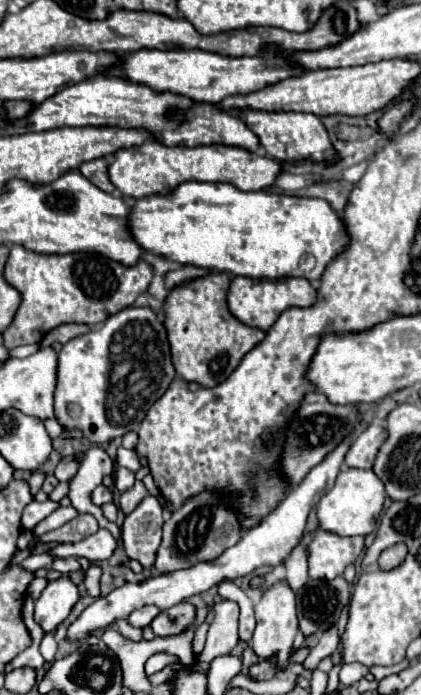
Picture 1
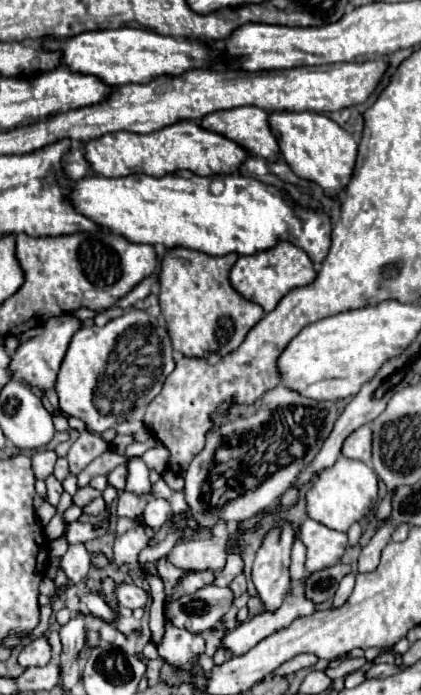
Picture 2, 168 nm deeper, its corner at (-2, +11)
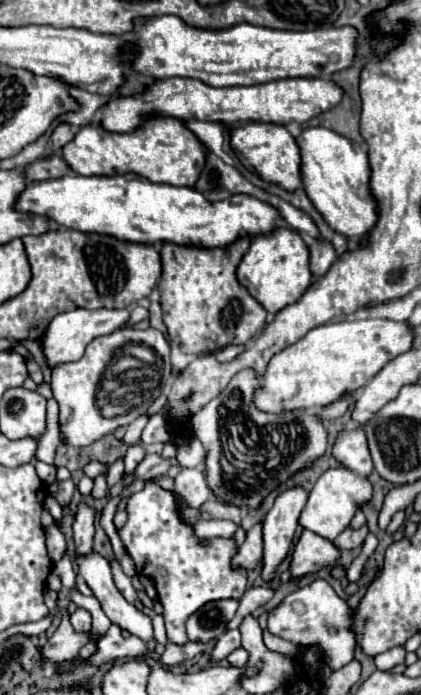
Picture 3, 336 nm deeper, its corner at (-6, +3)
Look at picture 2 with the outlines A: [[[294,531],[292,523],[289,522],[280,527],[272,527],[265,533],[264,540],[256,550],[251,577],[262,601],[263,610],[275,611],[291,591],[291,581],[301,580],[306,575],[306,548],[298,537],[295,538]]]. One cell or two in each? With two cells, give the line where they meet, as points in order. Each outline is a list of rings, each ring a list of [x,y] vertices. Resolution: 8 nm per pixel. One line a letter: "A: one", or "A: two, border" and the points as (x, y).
A: two, border (295, 538), (289, 555), (288, 571), (291, 580)

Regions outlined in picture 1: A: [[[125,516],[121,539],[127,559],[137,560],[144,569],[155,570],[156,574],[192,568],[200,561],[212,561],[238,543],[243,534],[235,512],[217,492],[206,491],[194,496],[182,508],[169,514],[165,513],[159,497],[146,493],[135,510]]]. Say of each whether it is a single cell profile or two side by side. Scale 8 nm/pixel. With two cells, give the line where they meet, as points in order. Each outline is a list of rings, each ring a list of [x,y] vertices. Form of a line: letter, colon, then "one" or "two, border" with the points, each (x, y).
A: two, border (167, 514), (162, 524), (162, 534), (155, 554), (155, 569)

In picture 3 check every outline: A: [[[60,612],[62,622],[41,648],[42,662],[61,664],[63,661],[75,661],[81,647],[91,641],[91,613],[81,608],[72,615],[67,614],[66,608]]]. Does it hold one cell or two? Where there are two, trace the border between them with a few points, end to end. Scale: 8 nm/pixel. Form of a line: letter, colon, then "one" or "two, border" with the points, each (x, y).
A: two, border (69, 615), (68, 620), (75, 631), (88, 633)

